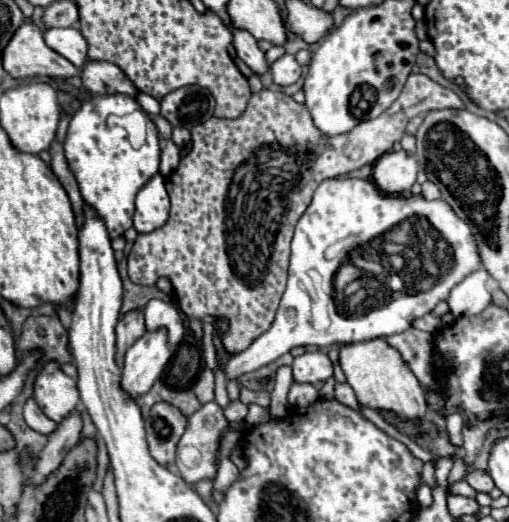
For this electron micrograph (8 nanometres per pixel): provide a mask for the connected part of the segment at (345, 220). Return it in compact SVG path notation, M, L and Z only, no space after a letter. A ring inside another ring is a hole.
M325 179L315 189L307 211L295 225L287 289L281 297L275 321L247 351L227 361L225 375L227 379L237 379L243 373L273 363L293 347L345 345L407 331L417 317L423 317L439 301L445 301L449 291L477 269L481 269L481 259L475 237L467 223L451 211L447 201L429 201L423 195L387 195L379 191L371 179ZM395 223L401 225L395 227ZM375 237L383 237L383 249L393 249L393 257L381 255L381 261L393 261L393 265L397 265L397 271L391 275L391 291L383 297L385 305L371 305L363 313L339 311L333 299L333 275L351 249ZM447 245L453 249L451 257L445 255ZM409 289L415 289L415 293L407 293Z

